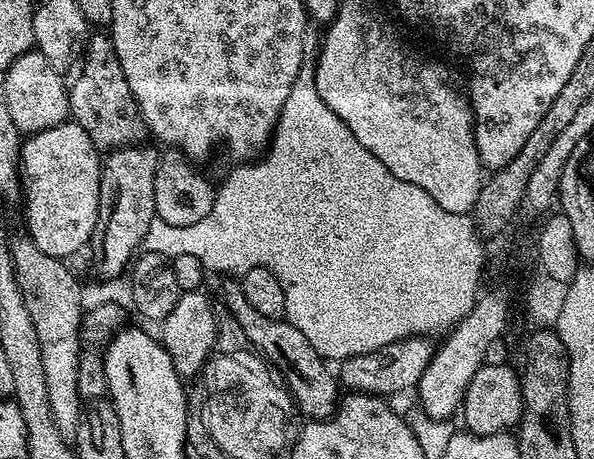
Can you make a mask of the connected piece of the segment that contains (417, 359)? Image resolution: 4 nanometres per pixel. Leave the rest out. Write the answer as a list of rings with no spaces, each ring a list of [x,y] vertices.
[[[404,337],[390,343],[385,343],[383,346],[370,351],[346,356],[346,358],[340,362],[343,364],[340,365],[339,371],[337,367],[338,382],[342,384],[348,392],[378,395],[380,397],[392,397],[391,395],[395,394],[395,396],[398,396],[400,393],[403,393],[398,393],[398,391],[403,391],[406,387],[411,387],[411,389],[418,388],[419,382],[421,381],[421,373],[425,373],[425,369],[429,365],[432,355],[435,354],[436,344],[434,342],[430,343],[427,339],[415,338],[419,337]]]

